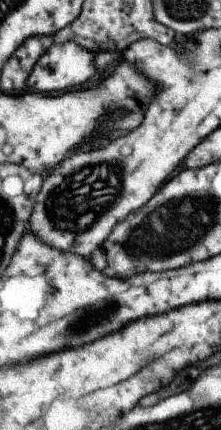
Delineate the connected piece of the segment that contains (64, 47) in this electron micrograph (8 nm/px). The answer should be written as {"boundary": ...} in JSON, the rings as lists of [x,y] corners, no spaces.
{"boundary":[[[71,41],[53,43],[35,61],[25,86],[37,93],[57,93],[77,87],[95,73],[93,56],[91,51]]]}

